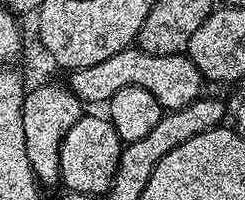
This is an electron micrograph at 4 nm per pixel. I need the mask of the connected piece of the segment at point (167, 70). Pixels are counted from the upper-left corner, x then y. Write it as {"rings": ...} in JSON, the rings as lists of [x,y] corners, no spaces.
{"rings":[[[138,48],[117,52],[117,56],[108,56],[106,60],[101,60],[101,64],[89,64],[89,68],[72,70],[69,78],[71,91],[85,104],[106,104],[113,96],[117,96],[117,92],[121,92],[121,88],[132,86],[153,92],[153,96],[157,96],[157,104],[161,104],[167,112],[180,110],[195,102],[204,93],[203,86],[205,87],[203,73],[186,53],[153,56]]]}

